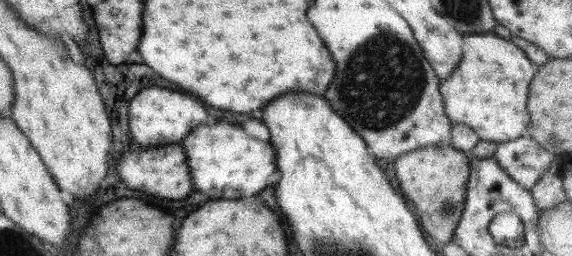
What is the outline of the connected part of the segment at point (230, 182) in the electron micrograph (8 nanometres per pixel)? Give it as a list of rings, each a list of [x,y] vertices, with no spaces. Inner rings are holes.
[[[194,127],[178,144],[186,157],[193,191],[211,199],[241,199],[259,193],[265,179],[275,171],[274,151],[269,141],[257,140],[241,131],[241,127]]]

